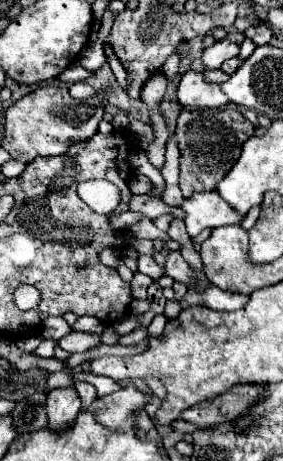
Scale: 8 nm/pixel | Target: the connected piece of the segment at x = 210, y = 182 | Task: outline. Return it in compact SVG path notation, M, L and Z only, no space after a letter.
M232 108L182 110L176 124L176 136L180 148L180 190L184 198L190 198L194 192L216 192L218 182L230 172L242 152L242 144L252 132L254 126Z

